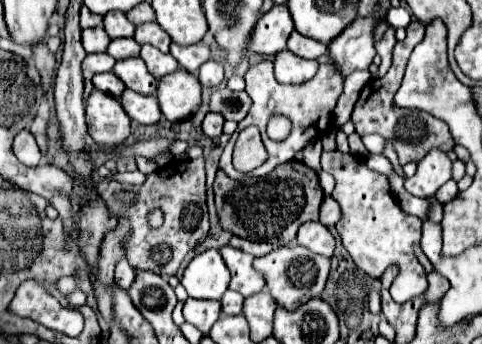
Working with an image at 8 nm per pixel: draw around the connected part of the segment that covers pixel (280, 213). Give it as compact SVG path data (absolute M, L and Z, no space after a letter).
M297 160L279 164L265 178L245 178L241 182L231 180L223 170L219 170L213 190L219 224L223 230L229 230L245 240L269 242L273 246L287 246L295 240L297 228L303 222L319 220L319 206L323 202L317 172Z

